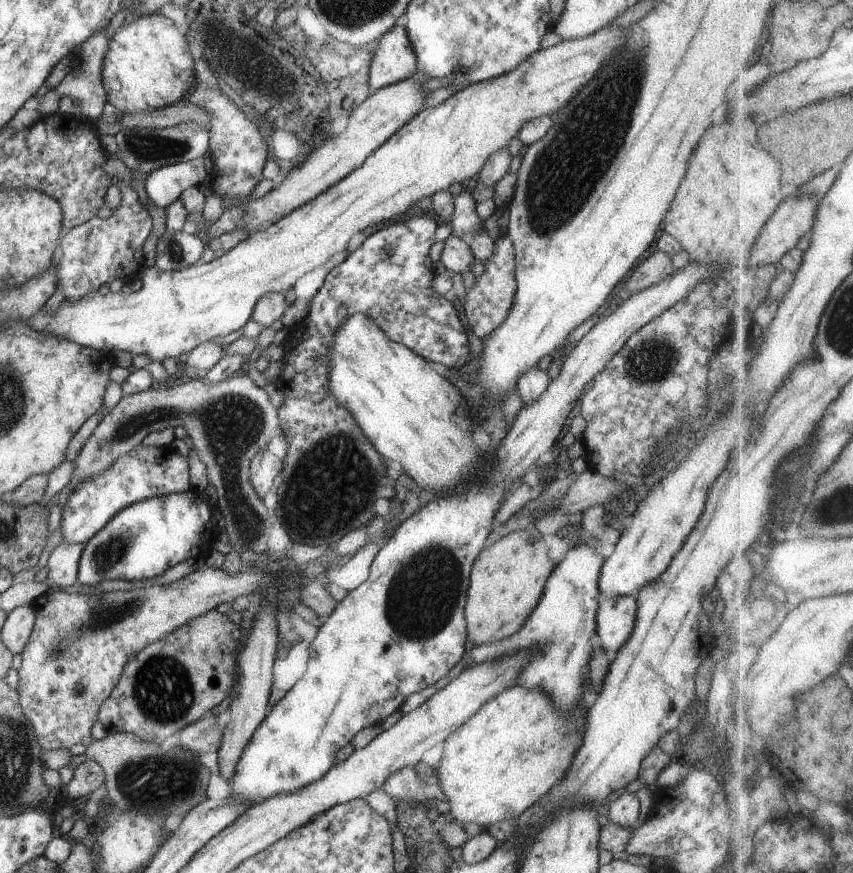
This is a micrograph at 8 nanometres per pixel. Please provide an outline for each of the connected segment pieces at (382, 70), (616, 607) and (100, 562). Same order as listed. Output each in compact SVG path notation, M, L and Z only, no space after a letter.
M403 22L397 24L382 36L373 55L368 78L371 93L414 76L417 62Z
M635 596L612 597L600 602L596 614L596 634L600 637L601 648L613 658L634 630L637 608Z
M193 489L136 502L112 518L88 543L78 566L78 585L96 586L105 580L153 579L188 559L208 558L220 536L210 520L215 507Z

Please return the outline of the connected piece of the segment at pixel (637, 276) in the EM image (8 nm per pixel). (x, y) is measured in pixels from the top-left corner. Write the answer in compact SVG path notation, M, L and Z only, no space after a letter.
M657 251L650 258L639 262L632 270L632 274L629 274L630 278L628 278L626 286L622 287L626 289L625 296L634 295L652 284L666 280L668 276L672 276L672 272L674 269L671 256Z

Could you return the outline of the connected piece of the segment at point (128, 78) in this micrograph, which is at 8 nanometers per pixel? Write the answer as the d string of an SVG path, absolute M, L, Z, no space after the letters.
M144 14L125 20L109 40L108 52L102 62L102 86L106 100L120 112L141 112L170 106L180 100L197 84L194 58L189 52L188 42L172 20L158 14Z

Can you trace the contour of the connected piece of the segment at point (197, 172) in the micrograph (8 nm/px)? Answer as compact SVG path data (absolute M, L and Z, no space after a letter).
M203 158L162 166L145 175L146 193L156 206L166 209L184 190L201 186L207 175Z

